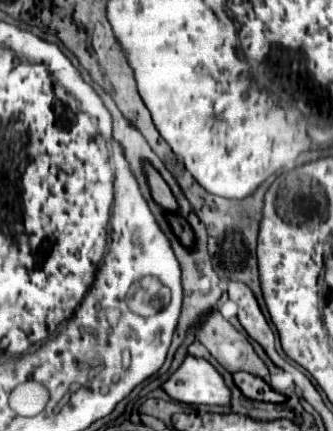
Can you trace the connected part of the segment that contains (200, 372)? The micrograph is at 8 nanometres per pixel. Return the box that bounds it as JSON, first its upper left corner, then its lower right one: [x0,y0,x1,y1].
[161,354,231,406]

